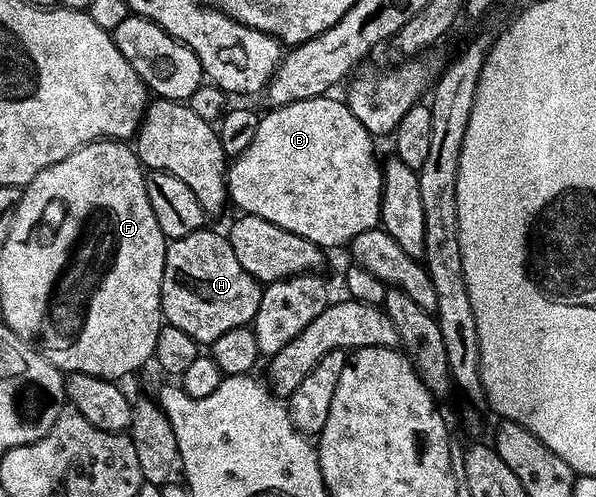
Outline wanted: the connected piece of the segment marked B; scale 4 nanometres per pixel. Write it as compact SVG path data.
M325 96L323 98L307 98L291 102L285 106L278 106L269 109L258 124L258 132L254 132L254 140L250 142L250 148L246 148L241 154L235 155L231 159L228 167L228 195L231 205L237 206L237 211L254 216L262 216L262 220L270 220L270 224L278 224L278 228L286 228L286 232L294 232L322 248L328 246L347 247L358 236L358 232L374 230L380 226L380 205L382 204L382 192L384 191L384 172L382 169L381 159L376 159L376 146L373 135L360 121L358 116L349 108L347 101L340 102L336 96Z

